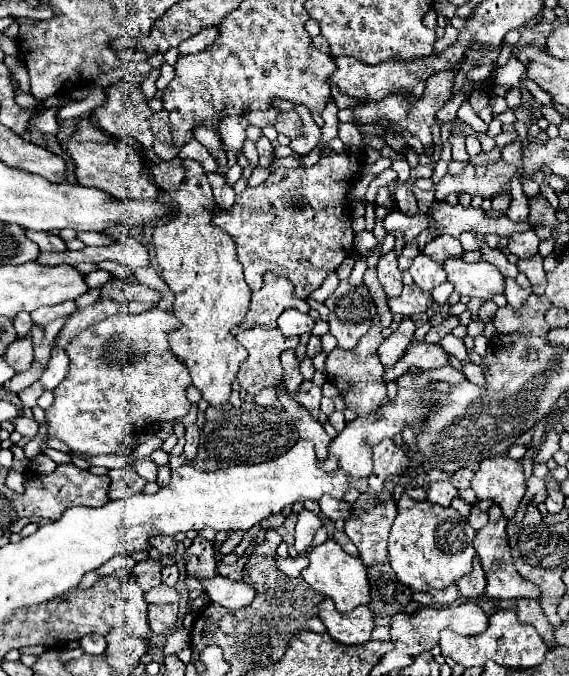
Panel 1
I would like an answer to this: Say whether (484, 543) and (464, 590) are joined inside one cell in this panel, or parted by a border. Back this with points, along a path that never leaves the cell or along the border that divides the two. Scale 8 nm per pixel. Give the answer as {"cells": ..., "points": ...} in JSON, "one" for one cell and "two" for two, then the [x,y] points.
{"cells":"two","points":[[477,556],[480,558],[487,579],[487,585],[484,595]]}

